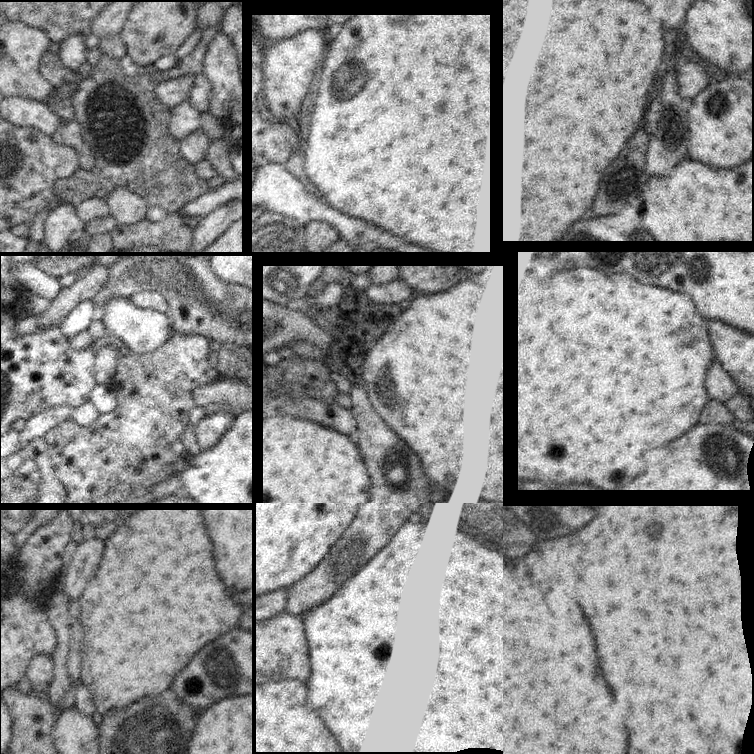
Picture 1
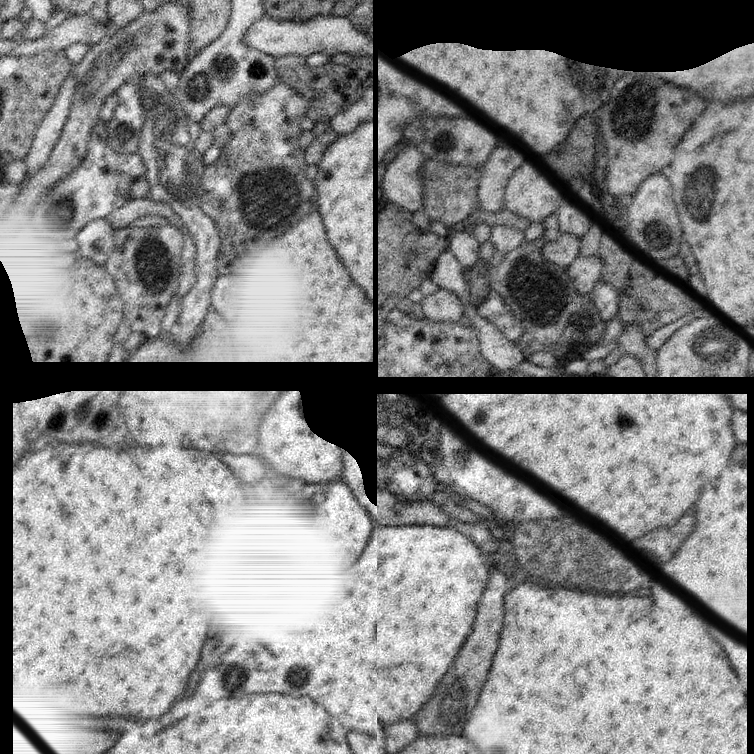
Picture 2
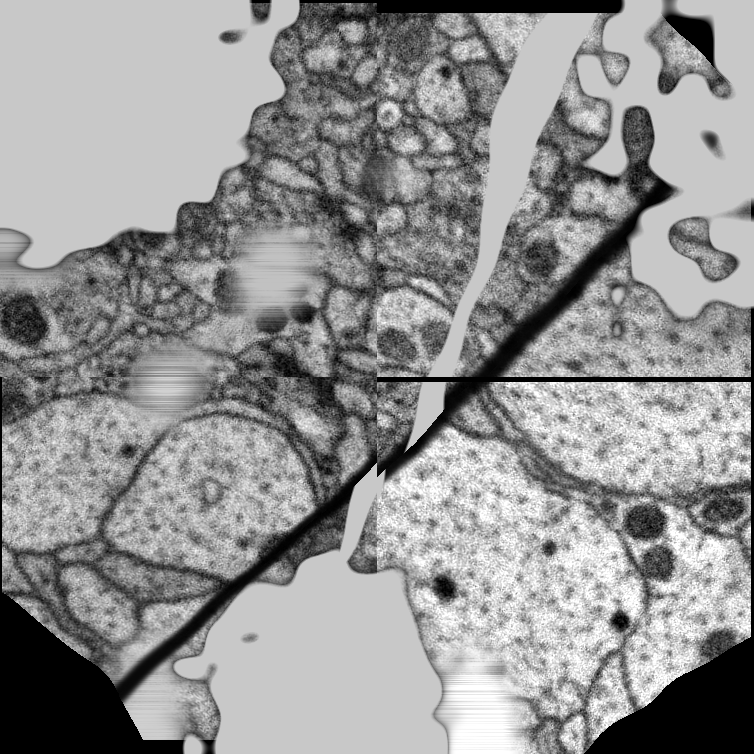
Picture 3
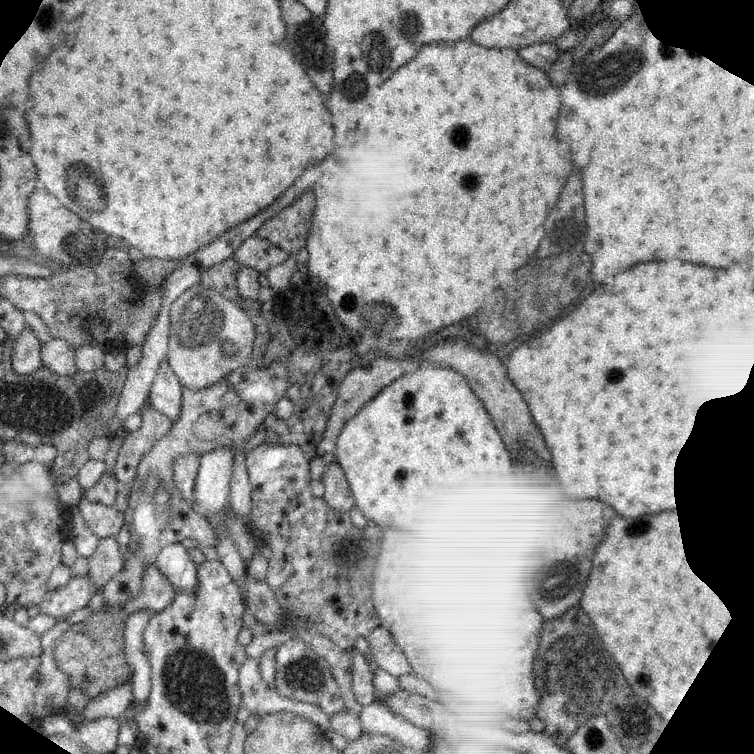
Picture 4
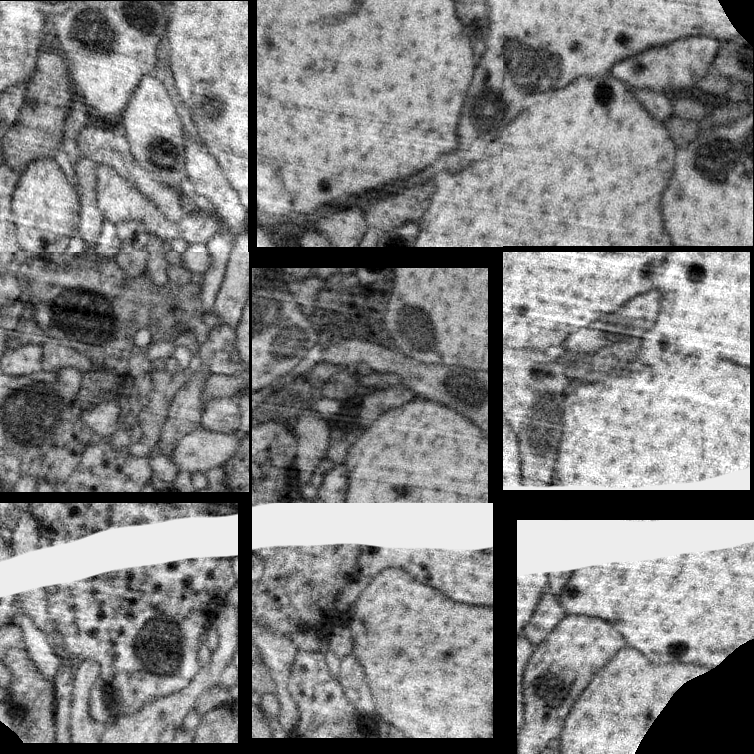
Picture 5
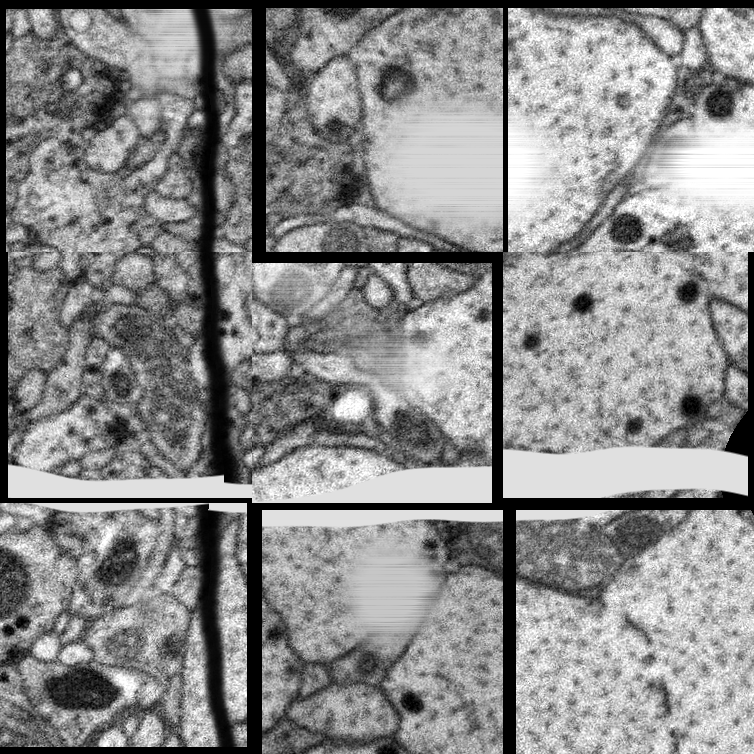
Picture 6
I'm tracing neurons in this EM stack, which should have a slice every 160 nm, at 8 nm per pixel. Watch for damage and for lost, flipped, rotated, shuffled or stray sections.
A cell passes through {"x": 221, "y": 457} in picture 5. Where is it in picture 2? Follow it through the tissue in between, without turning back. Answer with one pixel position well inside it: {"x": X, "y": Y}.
{"x": 335, "y": 36}

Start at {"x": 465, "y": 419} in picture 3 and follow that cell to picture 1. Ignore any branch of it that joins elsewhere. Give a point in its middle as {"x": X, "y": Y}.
{"x": 426, "y": 276}

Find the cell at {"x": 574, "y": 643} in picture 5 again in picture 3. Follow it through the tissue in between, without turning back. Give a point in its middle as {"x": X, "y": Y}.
{"x": 96, "y": 605}

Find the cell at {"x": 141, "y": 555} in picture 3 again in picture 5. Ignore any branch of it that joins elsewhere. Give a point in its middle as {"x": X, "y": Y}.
{"x": 424, "y": 477}

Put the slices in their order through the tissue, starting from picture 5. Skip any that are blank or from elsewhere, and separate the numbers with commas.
5, 1, 4, 2, 6, 3

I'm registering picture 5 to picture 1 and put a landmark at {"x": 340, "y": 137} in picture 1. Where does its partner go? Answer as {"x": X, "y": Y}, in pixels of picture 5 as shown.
{"x": 262, "y": 161}

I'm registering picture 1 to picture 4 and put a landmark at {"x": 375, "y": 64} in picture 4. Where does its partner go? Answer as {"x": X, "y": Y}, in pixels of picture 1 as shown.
{"x": 644, "y": 263}

